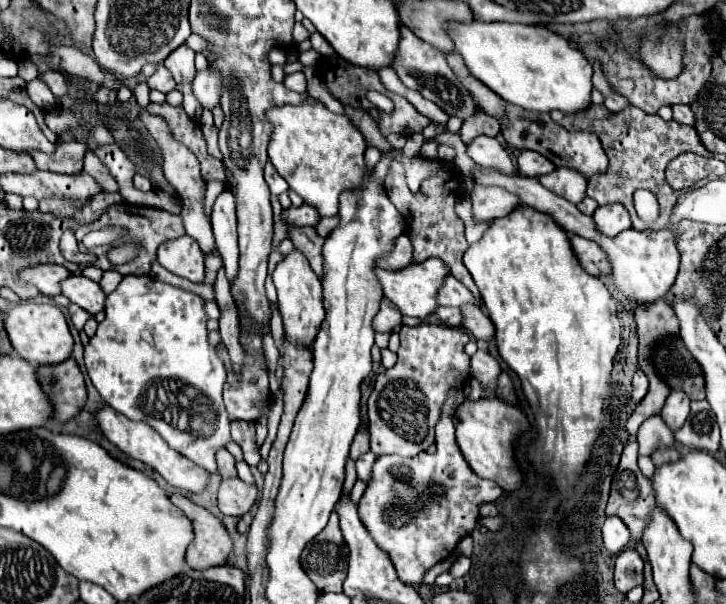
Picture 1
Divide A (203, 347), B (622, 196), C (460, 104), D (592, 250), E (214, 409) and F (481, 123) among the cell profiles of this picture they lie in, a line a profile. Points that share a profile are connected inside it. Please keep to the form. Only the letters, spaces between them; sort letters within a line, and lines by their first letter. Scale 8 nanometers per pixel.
A E
B
C
D
F

